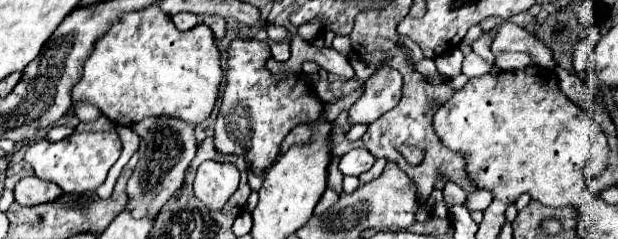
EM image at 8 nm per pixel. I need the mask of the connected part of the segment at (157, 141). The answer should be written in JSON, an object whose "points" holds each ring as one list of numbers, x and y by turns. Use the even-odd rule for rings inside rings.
{"points":[[149,117,133,125,133,131,143,139,147,151,143,153,145,157,139,159,127,183,127,193,129,193,127,207,133,211,133,217,155,215,169,201,169,197,173,197,173,193,183,185,187,167,197,153,197,141,191,125,171,117]]}

